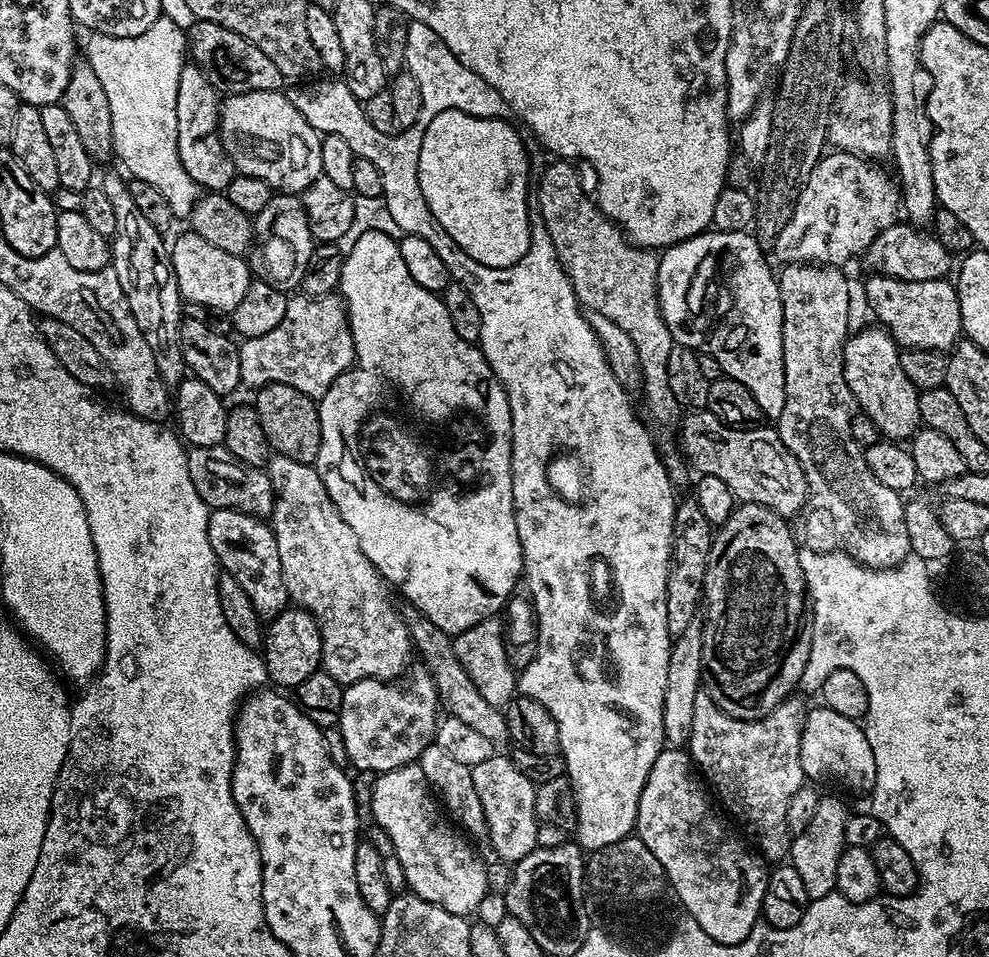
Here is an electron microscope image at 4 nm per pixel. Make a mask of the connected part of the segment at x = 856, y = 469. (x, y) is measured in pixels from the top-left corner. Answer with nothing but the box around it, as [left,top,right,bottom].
[778,263,912,568]

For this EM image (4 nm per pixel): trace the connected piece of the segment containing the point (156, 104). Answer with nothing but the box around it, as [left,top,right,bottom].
[87,15,202,217]

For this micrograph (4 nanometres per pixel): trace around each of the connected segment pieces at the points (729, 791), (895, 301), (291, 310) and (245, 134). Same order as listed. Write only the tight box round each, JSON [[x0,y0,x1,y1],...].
[[686,690,806,862],[864,274,962,353],[239,294,356,398],[220,91,322,194]]

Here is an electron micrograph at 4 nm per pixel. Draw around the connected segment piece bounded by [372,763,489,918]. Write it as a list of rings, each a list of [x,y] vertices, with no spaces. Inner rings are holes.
[[[419,763],[377,775],[372,818],[390,834],[411,895],[442,906],[442,910],[450,910],[455,916],[468,918],[477,911],[479,902],[489,893],[485,861],[480,860],[479,854],[467,844],[469,841],[450,823]]]

